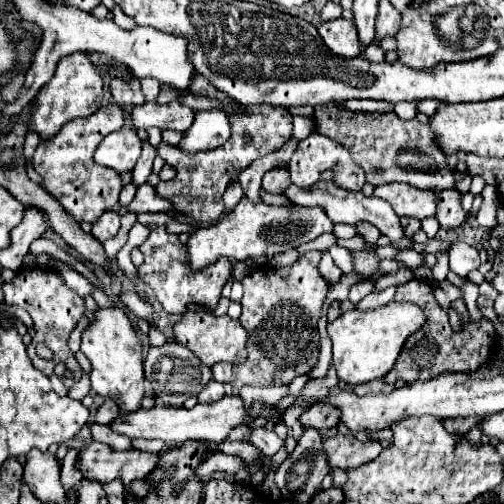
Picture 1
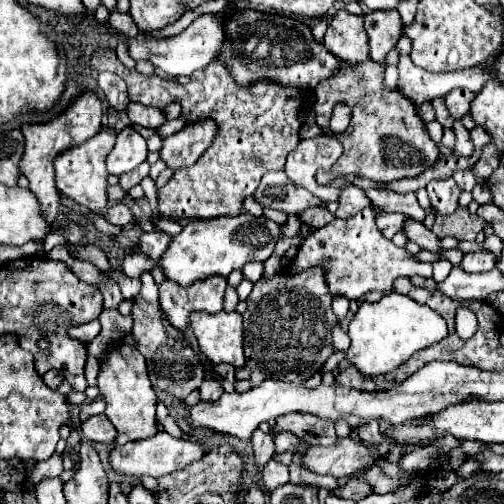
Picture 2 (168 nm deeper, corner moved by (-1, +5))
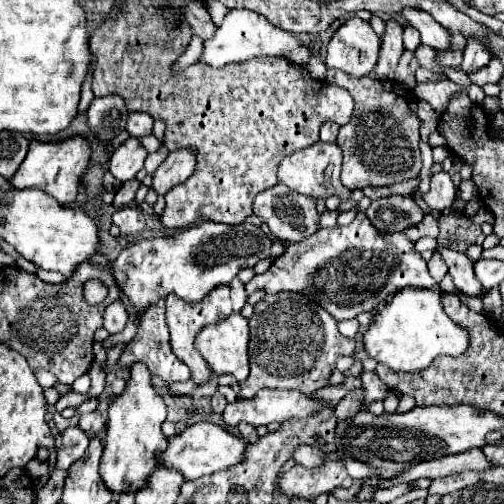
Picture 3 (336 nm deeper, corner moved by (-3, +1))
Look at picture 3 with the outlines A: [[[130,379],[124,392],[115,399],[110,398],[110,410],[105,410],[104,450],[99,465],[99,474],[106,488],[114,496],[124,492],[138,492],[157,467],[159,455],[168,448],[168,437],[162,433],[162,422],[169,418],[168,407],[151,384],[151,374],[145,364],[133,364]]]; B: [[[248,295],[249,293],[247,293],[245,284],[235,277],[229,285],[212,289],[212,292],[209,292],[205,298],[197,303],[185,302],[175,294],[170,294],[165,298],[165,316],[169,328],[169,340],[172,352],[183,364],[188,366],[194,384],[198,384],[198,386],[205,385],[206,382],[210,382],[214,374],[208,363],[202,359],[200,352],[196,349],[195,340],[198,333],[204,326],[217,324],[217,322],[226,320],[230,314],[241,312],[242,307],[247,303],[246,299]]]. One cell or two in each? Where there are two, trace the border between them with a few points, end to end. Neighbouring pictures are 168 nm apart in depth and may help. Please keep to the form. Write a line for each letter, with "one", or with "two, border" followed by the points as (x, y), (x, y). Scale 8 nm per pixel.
A: one
B: two, border (229, 285), (230, 304), (233, 312)

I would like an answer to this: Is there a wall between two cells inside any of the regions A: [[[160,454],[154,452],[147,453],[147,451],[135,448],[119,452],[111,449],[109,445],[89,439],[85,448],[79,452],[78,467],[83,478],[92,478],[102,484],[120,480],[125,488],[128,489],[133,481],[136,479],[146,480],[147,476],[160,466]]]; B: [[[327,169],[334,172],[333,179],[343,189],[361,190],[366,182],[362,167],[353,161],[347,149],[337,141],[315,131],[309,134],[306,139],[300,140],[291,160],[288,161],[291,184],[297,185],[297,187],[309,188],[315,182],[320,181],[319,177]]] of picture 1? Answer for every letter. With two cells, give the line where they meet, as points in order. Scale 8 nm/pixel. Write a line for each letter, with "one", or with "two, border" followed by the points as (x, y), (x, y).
A: one
B: one

